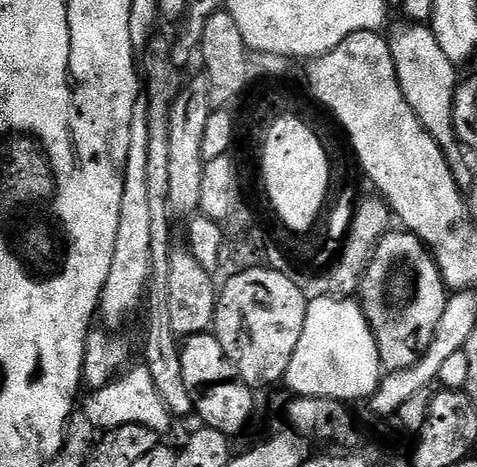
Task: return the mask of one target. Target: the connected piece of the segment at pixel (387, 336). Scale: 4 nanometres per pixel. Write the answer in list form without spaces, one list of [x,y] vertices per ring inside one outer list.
[[[389,230],[378,242],[358,293],[358,300],[363,305],[365,316],[376,335],[381,362],[388,372],[400,372],[403,368],[413,368],[421,355],[427,352],[432,345],[434,330],[442,318],[449,297],[437,257],[413,232],[399,231]]]

